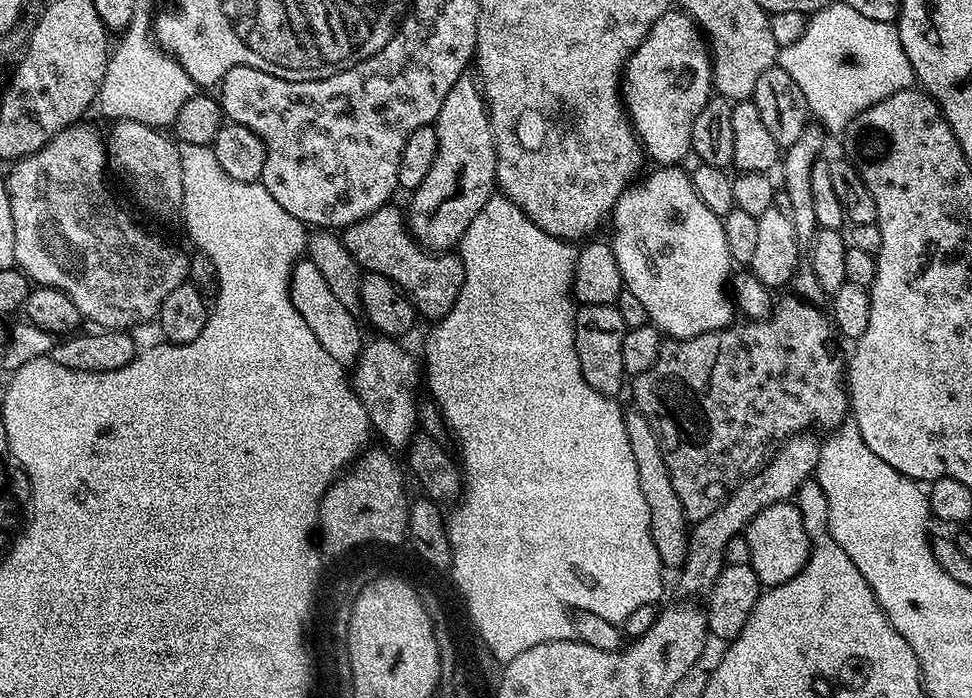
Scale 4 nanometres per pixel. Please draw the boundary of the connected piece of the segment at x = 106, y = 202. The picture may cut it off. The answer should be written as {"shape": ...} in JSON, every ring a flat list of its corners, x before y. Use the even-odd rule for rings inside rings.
{"shape":[[85,122,71,124,66,130,59,132,57,136,32,156,27,156,24,160,15,161,11,165,12,173,6,176,8,182,8,193,12,199,12,213,14,214,14,226,16,227,16,264,20,271,28,275,29,281,45,288,57,288,62,290,78,306,81,317,88,320,100,330,136,330,139,324,144,324,147,320,155,321,160,314,162,302,166,302,166,294,174,290,174,286,185,283,190,276,190,256,182,249,175,248,172,244,167,244,160,236,155,236,148,228,143,228,138,221,132,220,128,212,123,212,116,205,116,200,112,197,112,192,108,189,108,184,104,181,104,167,109,167,108,149,105,137,96,128,91,128]]}

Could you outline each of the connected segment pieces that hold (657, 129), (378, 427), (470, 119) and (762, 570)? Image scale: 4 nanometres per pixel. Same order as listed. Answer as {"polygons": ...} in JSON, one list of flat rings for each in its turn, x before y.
{"polygons":[[[679,10,665,12,646,34,646,38,628,59,622,77,622,99,629,120,640,138,640,143,649,161,657,160,660,166,676,166,680,159,692,151,692,127,694,118,702,114,702,106,714,94,712,83,712,57,705,37,695,20]],[[375,338,369,339,364,345,364,349,360,352,354,365,354,373,356,372,356,380,354,376,354,387,356,394,359,396,362,406,368,415,369,425,385,440,383,443,389,449,400,450,407,449,413,436,417,435,416,428,416,387,422,384,422,368,416,360,404,348,399,348,397,341,392,338]],[[465,74,454,82,450,94,446,94,446,102,442,102,442,110,438,110,435,122,438,134,438,154,434,154,434,166,430,166,430,174,422,178,422,182,411,193,412,201,406,207,408,230,420,245,430,252,452,252,466,234,470,222,486,206,486,202,497,191,496,183,496,143,492,133,492,123,488,117,488,103,475,75]],[[785,502,766,506,766,510,762,510,748,523,743,535,750,546,752,569,764,588,773,588,782,582,790,582,790,578,797,576,808,560,810,537,795,503]]]}

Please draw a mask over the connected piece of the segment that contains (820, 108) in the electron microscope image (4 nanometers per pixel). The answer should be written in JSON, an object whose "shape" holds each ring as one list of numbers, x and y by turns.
{"shape":[[830,2,820,12,811,13,806,30,798,42,779,49,778,66,798,82,802,94,806,94,809,113,815,123,825,133,843,133,848,123,862,110,898,94,902,90,916,84,916,75,910,66,910,58,906,58,906,50,902,50,900,29,895,23,874,22,874,18,866,18,854,10,847,2]]}

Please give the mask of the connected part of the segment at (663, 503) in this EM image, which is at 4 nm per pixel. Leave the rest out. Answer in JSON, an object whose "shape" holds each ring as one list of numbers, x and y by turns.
{"shape":[[625,411,624,425,626,439,630,442,630,454,634,454,634,467,638,470,638,487,642,489,642,498,646,498,646,510,650,510,650,538,658,550,658,558,665,569,679,569,688,553,688,533,690,521,682,510,682,501,674,491,674,482,670,482,670,470,666,470,666,458,662,458,662,446,650,427,650,422,641,412]]}

